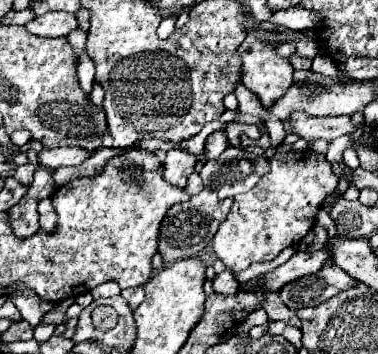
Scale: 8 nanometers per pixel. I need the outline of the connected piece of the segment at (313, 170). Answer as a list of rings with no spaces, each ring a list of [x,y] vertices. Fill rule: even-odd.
[[[312,150],[276,152],[268,162],[270,172],[264,174],[250,192],[234,196],[230,214],[214,236],[216,258],[232,272],[240,272],[252,262],[270,262],[284,248],[300,244],[312,230],[324,198],[338,186],[330,162]]]

